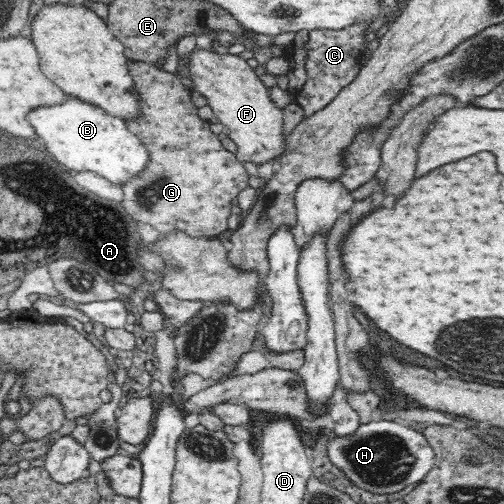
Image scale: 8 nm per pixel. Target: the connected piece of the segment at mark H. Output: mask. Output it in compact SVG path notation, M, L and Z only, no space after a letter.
M373 418L345 436L327 435L327 458L356 488L372 494L396 494L409 484L422 482L434 468L435 452L427 438L416 429L406 429L392 421Z

